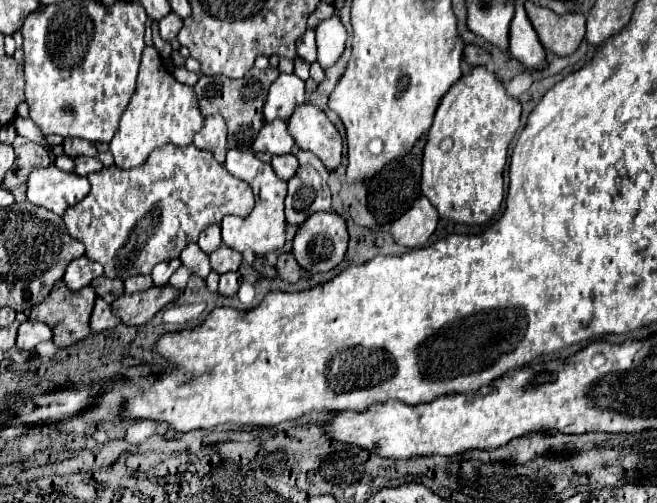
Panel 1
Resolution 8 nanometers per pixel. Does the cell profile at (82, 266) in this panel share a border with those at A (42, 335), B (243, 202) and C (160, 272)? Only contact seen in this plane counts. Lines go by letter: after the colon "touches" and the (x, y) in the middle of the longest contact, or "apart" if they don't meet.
A: apart
B: touches (96, 262)
C: apart

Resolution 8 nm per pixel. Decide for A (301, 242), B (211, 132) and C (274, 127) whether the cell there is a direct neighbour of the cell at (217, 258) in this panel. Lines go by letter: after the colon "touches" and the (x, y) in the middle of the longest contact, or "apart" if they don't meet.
A: apart
B: apart
C: apart

